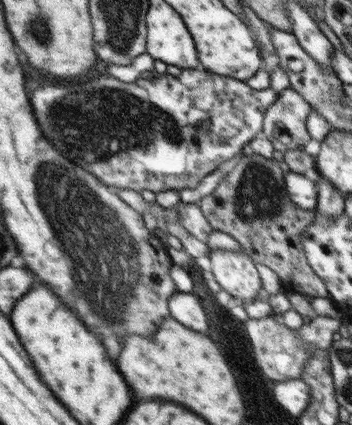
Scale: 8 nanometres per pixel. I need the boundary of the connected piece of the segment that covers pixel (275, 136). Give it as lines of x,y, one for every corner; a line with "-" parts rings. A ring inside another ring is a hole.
285,88
265,111
262,135
282,153
303,149
310,140
306,121
311,111
311,105
296,90

